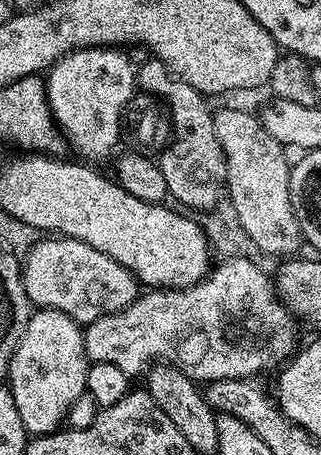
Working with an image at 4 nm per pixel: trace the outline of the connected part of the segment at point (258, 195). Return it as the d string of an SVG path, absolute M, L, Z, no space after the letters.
M237 107L213 111L215 133L225 154L227 165L227 199L239 225L246 230L254 248L265 255L293 257L302 250L301 226L293 212L289 192L291 166L283 161L283 149L271 133L261 124L260 118Z

